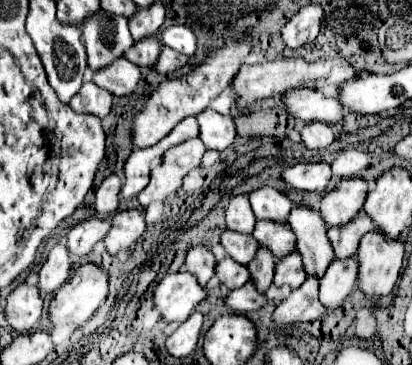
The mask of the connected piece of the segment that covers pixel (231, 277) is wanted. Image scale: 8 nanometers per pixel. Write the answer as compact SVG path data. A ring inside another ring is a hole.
M224 258L216 264L216 276L220 278L220 282L224 286L234 290L234 288L240 288L248 282L248 268L240 266L232 258Z

